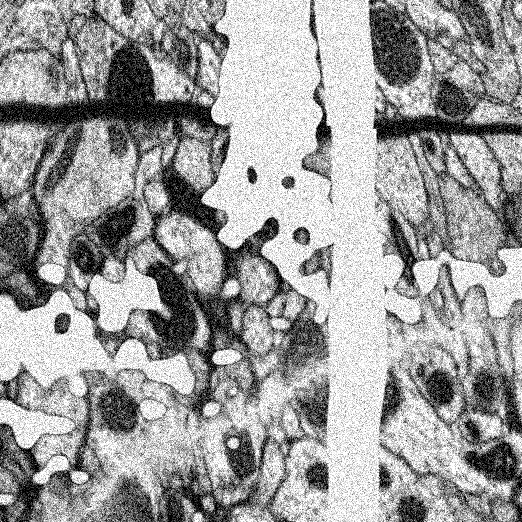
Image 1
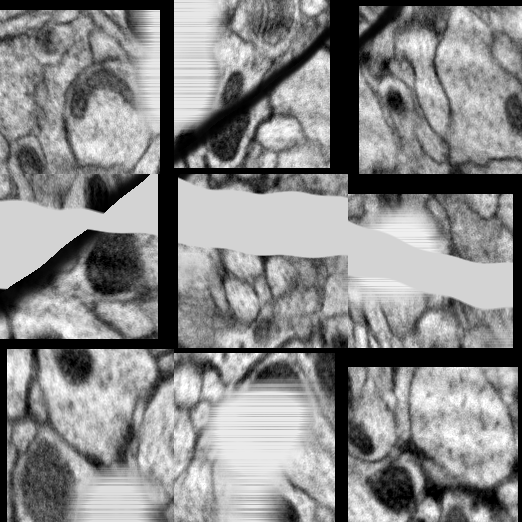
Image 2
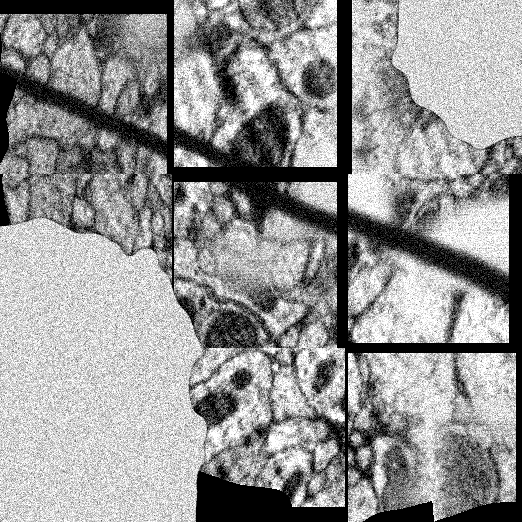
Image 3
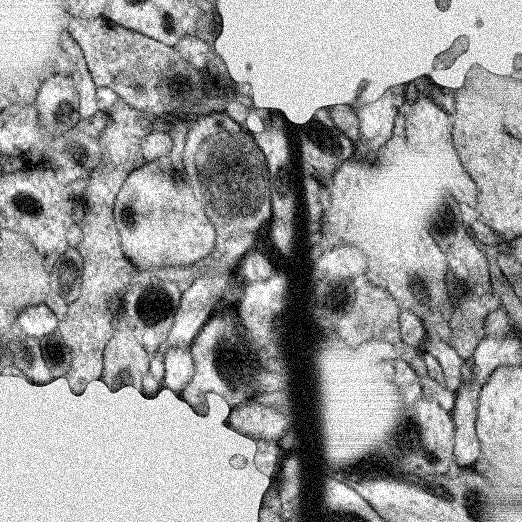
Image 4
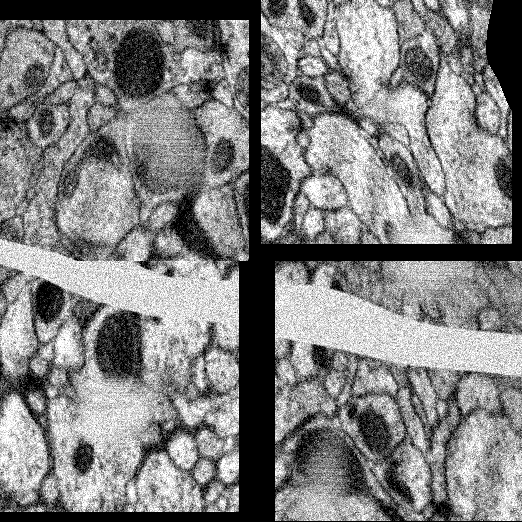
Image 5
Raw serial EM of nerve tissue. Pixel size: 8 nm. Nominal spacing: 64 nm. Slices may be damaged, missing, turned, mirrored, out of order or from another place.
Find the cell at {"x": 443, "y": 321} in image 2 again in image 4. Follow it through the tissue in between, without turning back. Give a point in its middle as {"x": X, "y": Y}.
{"x": 492, "y": 354}

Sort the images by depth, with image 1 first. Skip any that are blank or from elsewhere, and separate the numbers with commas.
1, 3, 2, 5, 4

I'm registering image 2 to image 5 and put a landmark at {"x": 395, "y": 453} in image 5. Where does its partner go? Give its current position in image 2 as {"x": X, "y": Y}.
{"x": 355, "y": 401}

